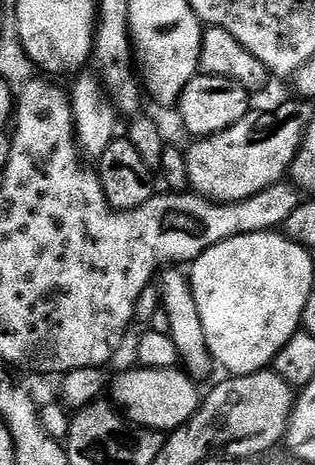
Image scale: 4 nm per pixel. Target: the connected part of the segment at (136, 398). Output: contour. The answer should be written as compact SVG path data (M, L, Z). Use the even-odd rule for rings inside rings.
M178 367L173 369L133 368L127 373L120 374L115 381L113 379L108 389L108 397L109 395L111 397L109 400L127 421L143 429L173 431L192 419L192 415L200 404L200 393L198 397L199 386L195 384L189 373Z

